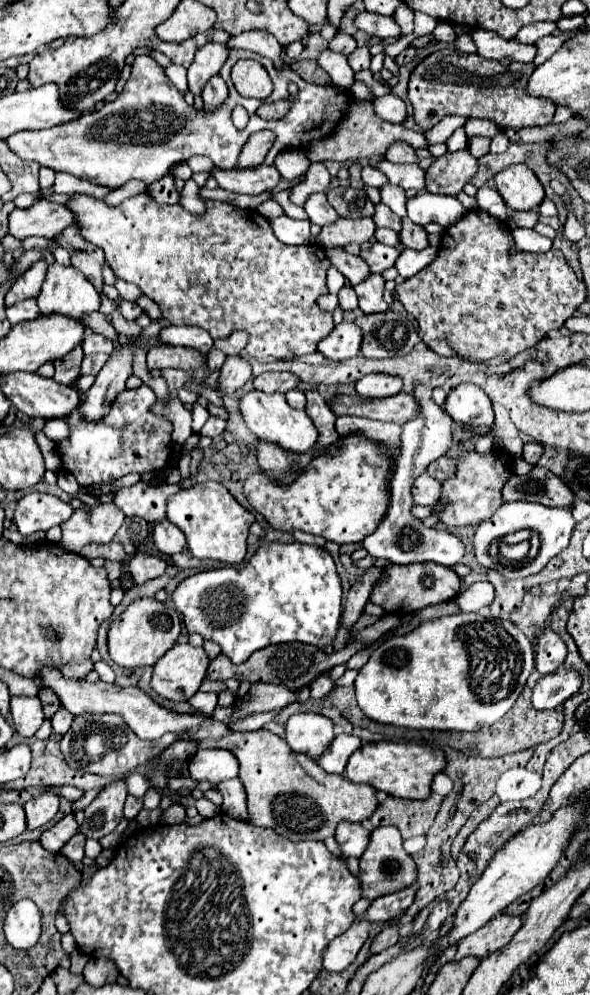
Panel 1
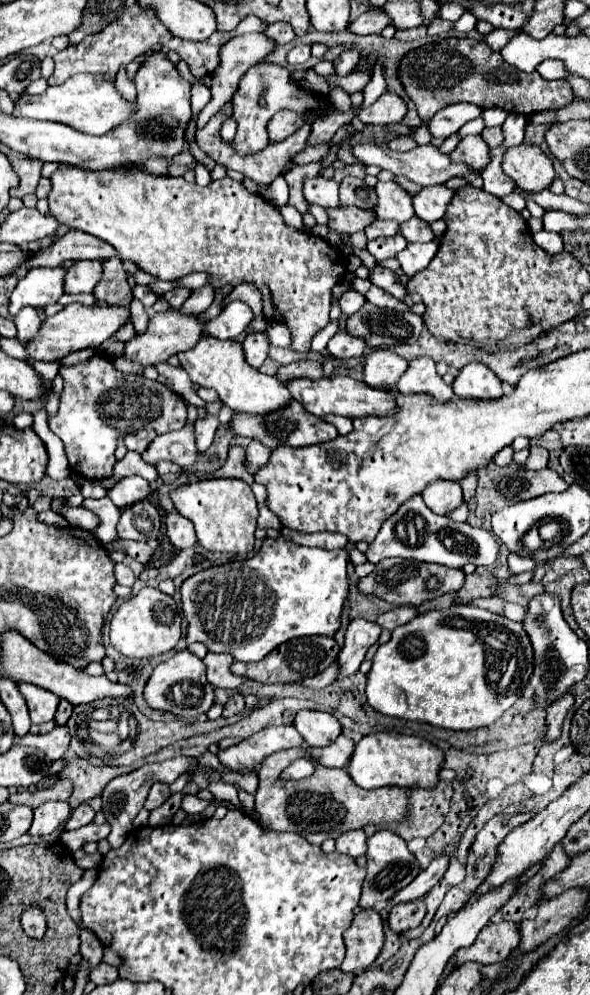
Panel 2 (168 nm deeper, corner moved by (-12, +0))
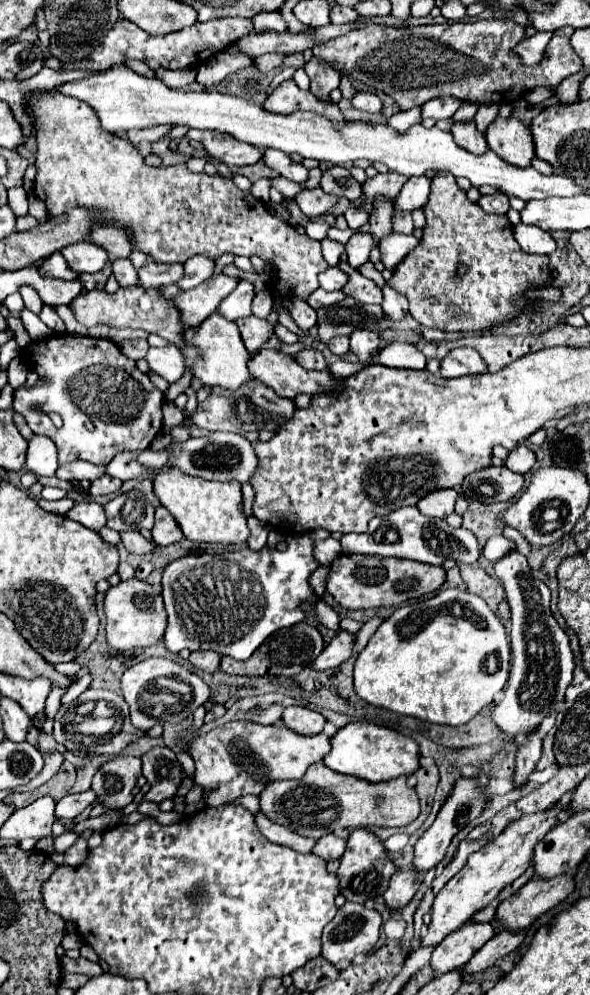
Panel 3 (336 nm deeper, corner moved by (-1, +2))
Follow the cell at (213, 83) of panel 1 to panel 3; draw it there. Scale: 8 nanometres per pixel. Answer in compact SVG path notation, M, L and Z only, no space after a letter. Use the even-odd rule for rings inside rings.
M191 129L187 133L189 139L201 141L205 151L223 161L229 167L243 167L243 165L255 165L261 159L261 151L253 145L242 141L235 141L235 137L211 130Z

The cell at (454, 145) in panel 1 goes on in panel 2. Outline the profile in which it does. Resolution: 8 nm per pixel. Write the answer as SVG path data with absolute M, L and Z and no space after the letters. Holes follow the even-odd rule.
M476 117L476 119L468 121L468 123L464 123L458 133L460 133L460 137L466 137L466 135L480 135L482 129L484 129L484 119L482 119L482 117Z

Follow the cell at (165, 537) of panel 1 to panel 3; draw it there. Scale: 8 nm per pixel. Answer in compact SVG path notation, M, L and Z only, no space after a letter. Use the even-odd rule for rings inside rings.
M165 507L155 509L155 525L151 529L155 545L171 545L183 539L183 531L173 521L173 515Z

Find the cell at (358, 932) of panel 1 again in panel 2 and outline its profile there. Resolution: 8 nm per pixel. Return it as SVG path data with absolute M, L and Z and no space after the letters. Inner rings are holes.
M374 909L356 913L344 933L344 945L346 957L340 969L346 973L368 969L384 945L384 923L380 913Z

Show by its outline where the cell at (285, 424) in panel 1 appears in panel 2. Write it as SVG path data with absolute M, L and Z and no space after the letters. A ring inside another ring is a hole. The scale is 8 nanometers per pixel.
M204 335L196 343L196 347L178 353L178 359L184 371L190 375L192 383L218 391L220 401L234 411L270 413L274 409L284 407L290 401L290 393L276 377L264 375L246 363L242 345L234 339L218 339L212 335Z

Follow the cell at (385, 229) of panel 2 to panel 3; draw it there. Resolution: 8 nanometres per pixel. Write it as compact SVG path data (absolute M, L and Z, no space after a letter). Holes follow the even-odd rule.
M353 207L353 209L347 209L345 211L345 219L347 219L347 223L349 223L351 229L359 229L361 225L365 225L369 221L369 215L365 211Z

